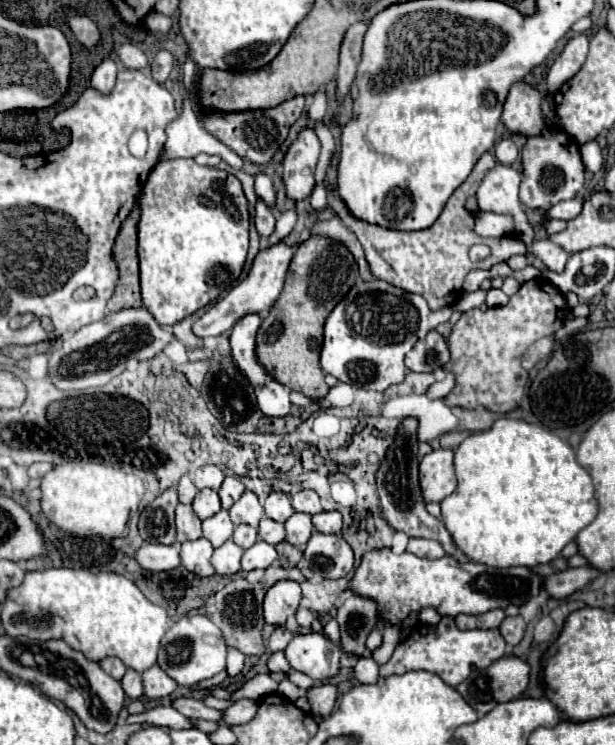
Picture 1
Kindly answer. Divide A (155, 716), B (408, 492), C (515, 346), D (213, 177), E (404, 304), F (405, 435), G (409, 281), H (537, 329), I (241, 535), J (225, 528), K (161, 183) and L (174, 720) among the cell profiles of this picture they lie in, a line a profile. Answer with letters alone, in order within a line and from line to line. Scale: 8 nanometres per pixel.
A L
B F
C H
D K
E
G
I
J

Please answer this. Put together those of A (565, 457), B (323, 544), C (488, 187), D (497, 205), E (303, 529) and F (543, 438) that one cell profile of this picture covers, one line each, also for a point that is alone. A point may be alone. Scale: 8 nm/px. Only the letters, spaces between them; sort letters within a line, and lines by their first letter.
A F
B
C D
E

